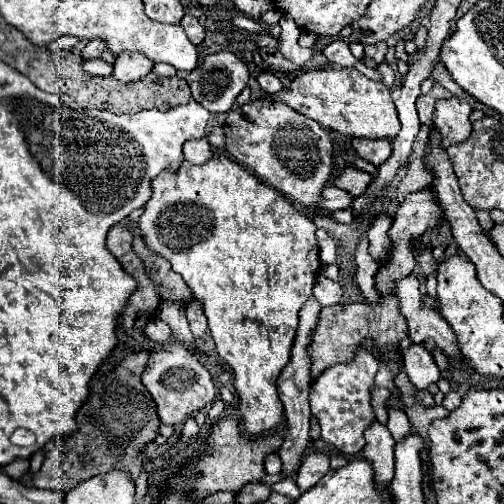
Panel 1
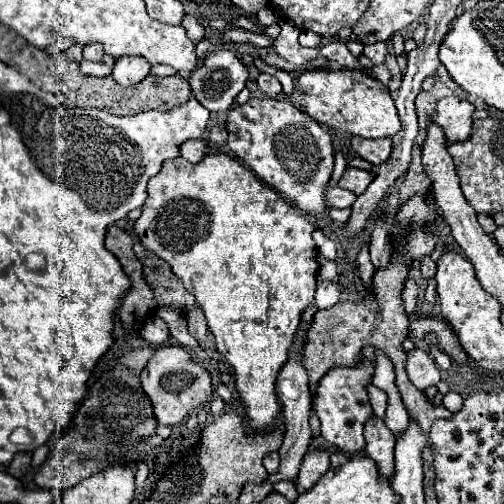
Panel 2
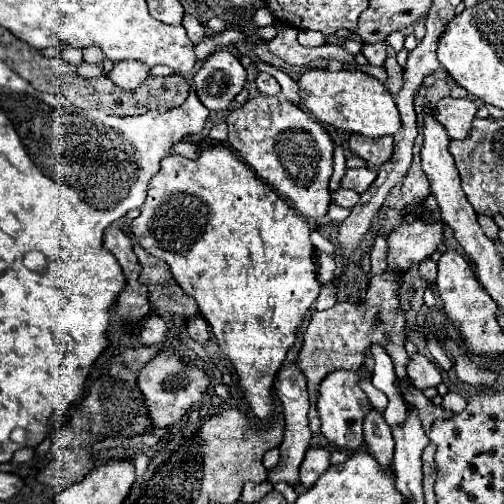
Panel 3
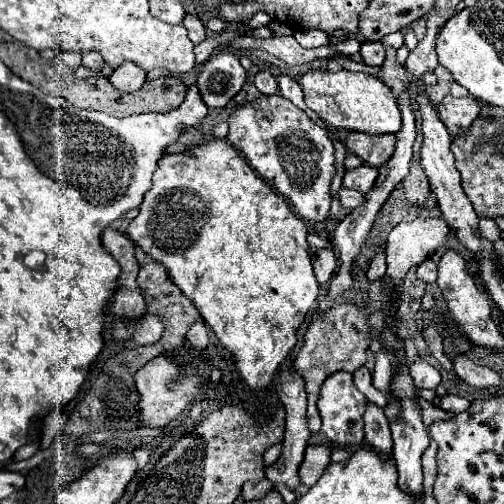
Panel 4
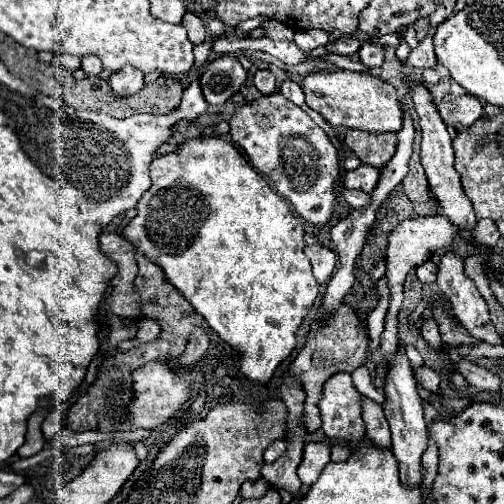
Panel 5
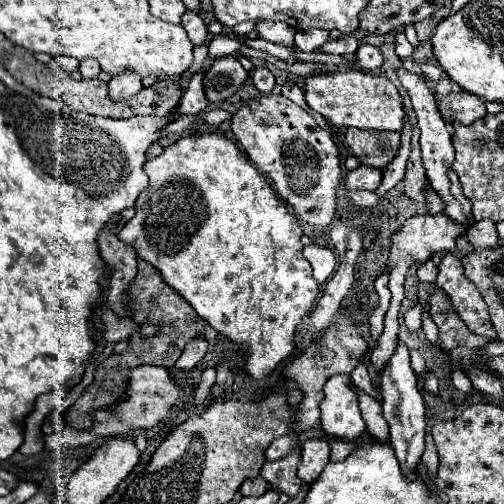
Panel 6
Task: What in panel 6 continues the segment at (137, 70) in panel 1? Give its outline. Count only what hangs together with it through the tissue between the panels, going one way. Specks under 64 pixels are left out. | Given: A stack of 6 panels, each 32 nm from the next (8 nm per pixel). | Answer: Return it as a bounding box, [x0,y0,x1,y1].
[108,72,142,102]

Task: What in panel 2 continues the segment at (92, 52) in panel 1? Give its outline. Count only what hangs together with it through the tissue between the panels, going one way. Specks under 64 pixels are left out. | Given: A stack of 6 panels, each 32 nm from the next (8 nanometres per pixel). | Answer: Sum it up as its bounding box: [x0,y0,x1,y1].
[84,44,104,62]

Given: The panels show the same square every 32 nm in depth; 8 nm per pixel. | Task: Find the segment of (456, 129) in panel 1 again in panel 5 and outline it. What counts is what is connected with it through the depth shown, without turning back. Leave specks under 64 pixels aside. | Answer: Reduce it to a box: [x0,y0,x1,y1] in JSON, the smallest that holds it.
[438,94,484,128]

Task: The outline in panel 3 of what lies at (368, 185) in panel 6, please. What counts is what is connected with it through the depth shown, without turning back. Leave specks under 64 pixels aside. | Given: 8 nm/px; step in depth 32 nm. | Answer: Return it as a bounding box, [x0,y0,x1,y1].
[342,168,378,194]

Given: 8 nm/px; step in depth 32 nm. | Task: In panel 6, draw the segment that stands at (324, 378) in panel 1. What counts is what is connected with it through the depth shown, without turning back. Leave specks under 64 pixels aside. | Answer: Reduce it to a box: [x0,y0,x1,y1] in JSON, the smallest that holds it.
[320,376,366,440]

